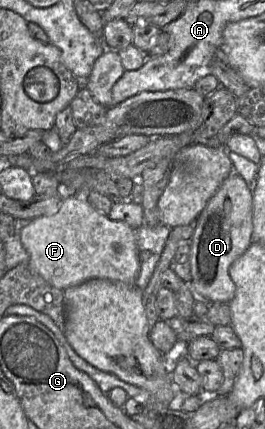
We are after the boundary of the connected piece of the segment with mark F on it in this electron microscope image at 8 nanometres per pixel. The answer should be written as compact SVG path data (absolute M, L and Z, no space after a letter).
M65 194L56 213L32 219L20 232L29 255L29 266L55 288L65 290L91 279L107 279L133 285L140 271L136 230L97 211L82 195Z

